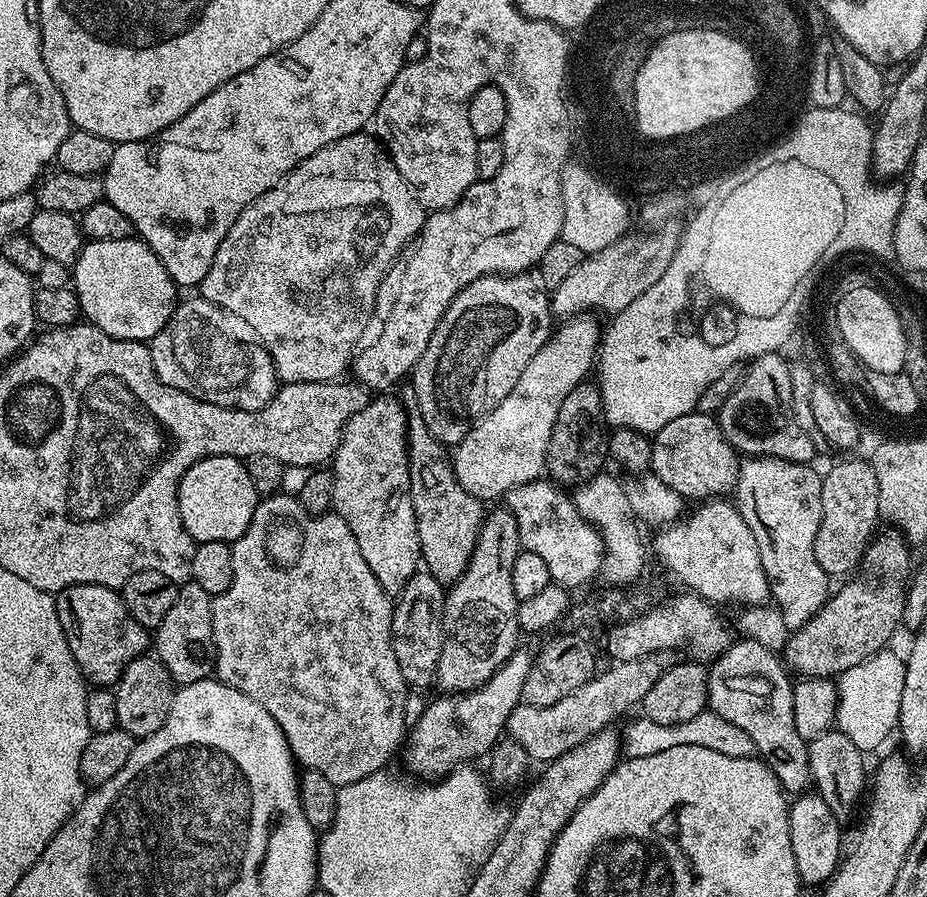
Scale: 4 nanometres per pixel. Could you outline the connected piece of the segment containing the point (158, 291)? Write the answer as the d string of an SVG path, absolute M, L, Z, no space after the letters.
M139 238L88 240L81 248L80 256L71 269L70 284L78 294L83 319L98 330L123 340L152 341L168 325L178 303L177 284L170 278L170 274L166 274L166 266L162 266L154 250L150 250L150 246Z

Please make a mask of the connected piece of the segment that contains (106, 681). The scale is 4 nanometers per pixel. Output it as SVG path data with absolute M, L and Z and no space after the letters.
M75 584L55 593L54 599L58 622L62 622L70 654L74 654L74 662L78 662L85 681L96 686L115 685L124 667L149 651L149 629L134 622L130 610L126 610L123 595L117 589L97 584Z

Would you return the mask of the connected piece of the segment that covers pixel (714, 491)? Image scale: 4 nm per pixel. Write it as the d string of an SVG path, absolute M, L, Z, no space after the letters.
M699 410L682 414L682 418L666 422L666 426L662 426L662 430L651 437L651 441L651 472L662 478L662 482L666 482L670 490L683 496L685 501L703 502L724 498L735 489L741 457L730 446L730 442L726 442L715 415Z

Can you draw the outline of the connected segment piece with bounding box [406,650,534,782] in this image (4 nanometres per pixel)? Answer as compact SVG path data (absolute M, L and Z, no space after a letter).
M517 650L513 652L504 665L493 674L482 686L478 686L472 692L458 692L455 694L437 695L437 700L425 703L422 718L411 727L406 738L406 752L408 748L408 760L412 768L417 772L417 777L428 782L436 782L456 771L457 768L467 765L469 762L476 762L479 756L487 757L492 747L502 739L506 732L506 725L510 714L519 706L524 699L524 687L526 678L532 669L533 653Z

